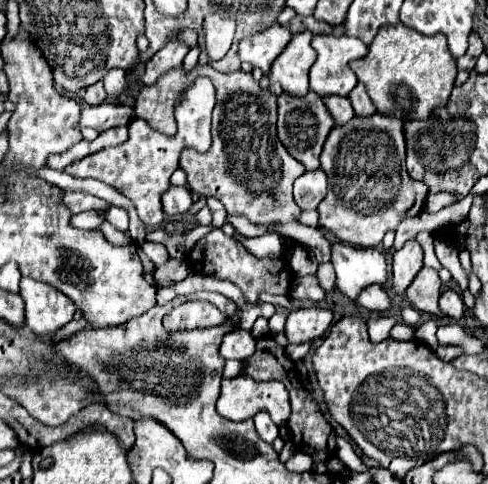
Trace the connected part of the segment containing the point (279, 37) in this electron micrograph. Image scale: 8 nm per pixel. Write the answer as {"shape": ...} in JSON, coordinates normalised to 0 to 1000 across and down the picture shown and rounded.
{"shape":[[[561,48],[545,64],[525,68],[512,81],[496,81],[488,114],[492,114],[496,126],[508,126],[520,138],[537,143],[541,159],[549,159],[553,134],[586,101],[586,93],[594,89],[594,81],[598,81],[598,68],[586,56]]]}

